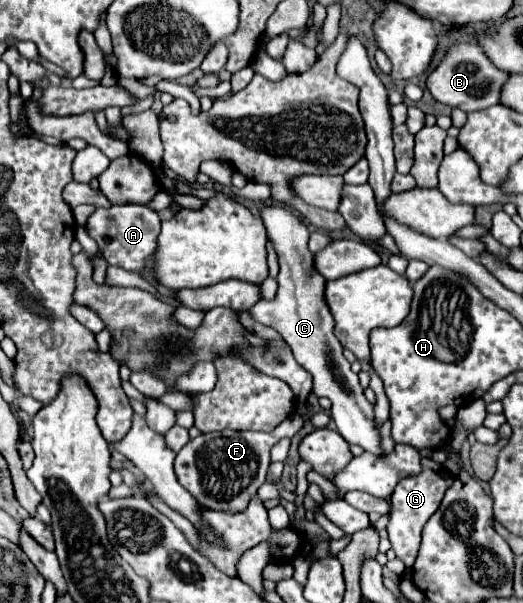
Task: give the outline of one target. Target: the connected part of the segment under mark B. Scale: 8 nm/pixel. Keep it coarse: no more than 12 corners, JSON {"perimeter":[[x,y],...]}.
{"perimeter":[[475,43],[451,45],[431,95],[463,111],[499,103],[507,73]]}

